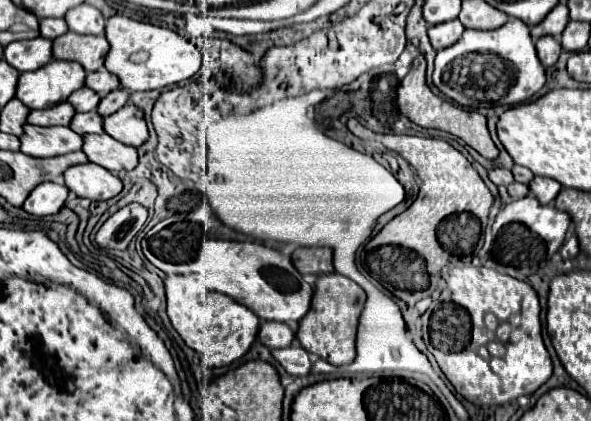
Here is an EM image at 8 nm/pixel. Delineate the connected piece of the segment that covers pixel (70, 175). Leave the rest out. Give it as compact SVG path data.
M95 163L73 165L63 173L63 177L69 191L91 201L107 201L123 189L119 177Z

